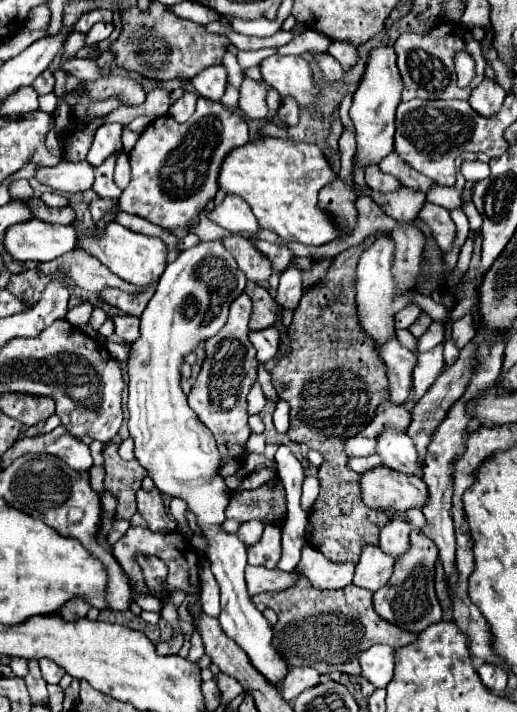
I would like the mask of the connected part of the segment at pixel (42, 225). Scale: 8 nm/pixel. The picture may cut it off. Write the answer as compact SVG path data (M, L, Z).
M32 218L6 228L2 242L14 260L48 262L74 250L76 230L72 226L58 226Z

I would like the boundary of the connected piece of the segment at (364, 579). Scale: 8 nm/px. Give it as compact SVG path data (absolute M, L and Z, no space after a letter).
M364 546L360 562L356 564L354 584L360 588L366 588L370 592L376 592L378 588L386 586L392 576L394 560L384 554L378 546Z

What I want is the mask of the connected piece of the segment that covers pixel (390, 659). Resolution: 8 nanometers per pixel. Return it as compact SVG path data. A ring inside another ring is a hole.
M378 644L362 652L360 656L362 676L370 680L376 688L386 688L394 676L394 648Z

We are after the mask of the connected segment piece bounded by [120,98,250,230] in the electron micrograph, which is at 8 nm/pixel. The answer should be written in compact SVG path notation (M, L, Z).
M198 98L196 112L190 116L190 120L178 124L172 116L160 116L156 118L144 134L138 138L136 146L130 152L130 166L132 166L132 180L128 188L120 194L120 208L124 212L142 216L150 220L152 224L158 224L162 228L190 228L192 220L198 220L208 202L214 200L218 192L218 168L224 160L224 156L242 144L246 144L250 138L248 124L242 120L242 116L230 108L224 108L218 102Z

